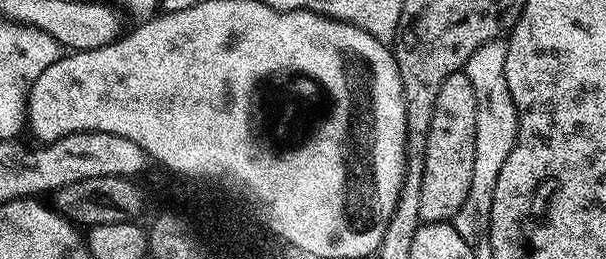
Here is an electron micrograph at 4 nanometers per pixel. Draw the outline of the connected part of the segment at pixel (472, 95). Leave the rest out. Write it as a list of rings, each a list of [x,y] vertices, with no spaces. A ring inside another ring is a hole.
[[[465,70],[452,73],[444,81],[434,106],[434,116],[428,129],[426,156],[424,157],[424,181],[420,185],[420,213],[422,223],[449,223],[464,205],[468,189],[472,185],[472,173],[476,165],[476,93]]]

